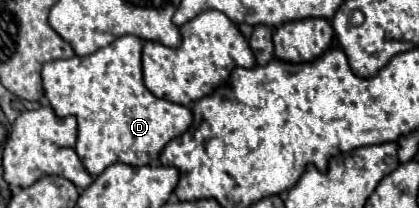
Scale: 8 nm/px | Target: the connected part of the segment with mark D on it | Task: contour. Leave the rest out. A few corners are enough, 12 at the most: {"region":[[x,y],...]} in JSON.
{"region":[[141,38],[43,66],[91,176],[157,162],[193,122],[145,88]]}

